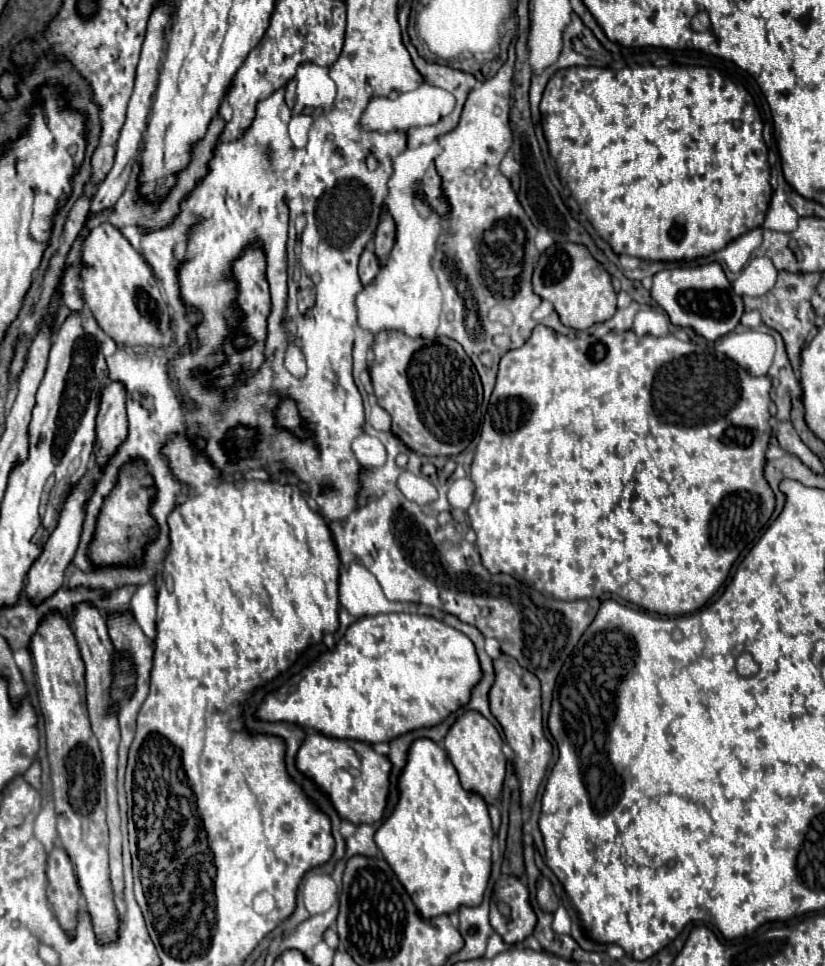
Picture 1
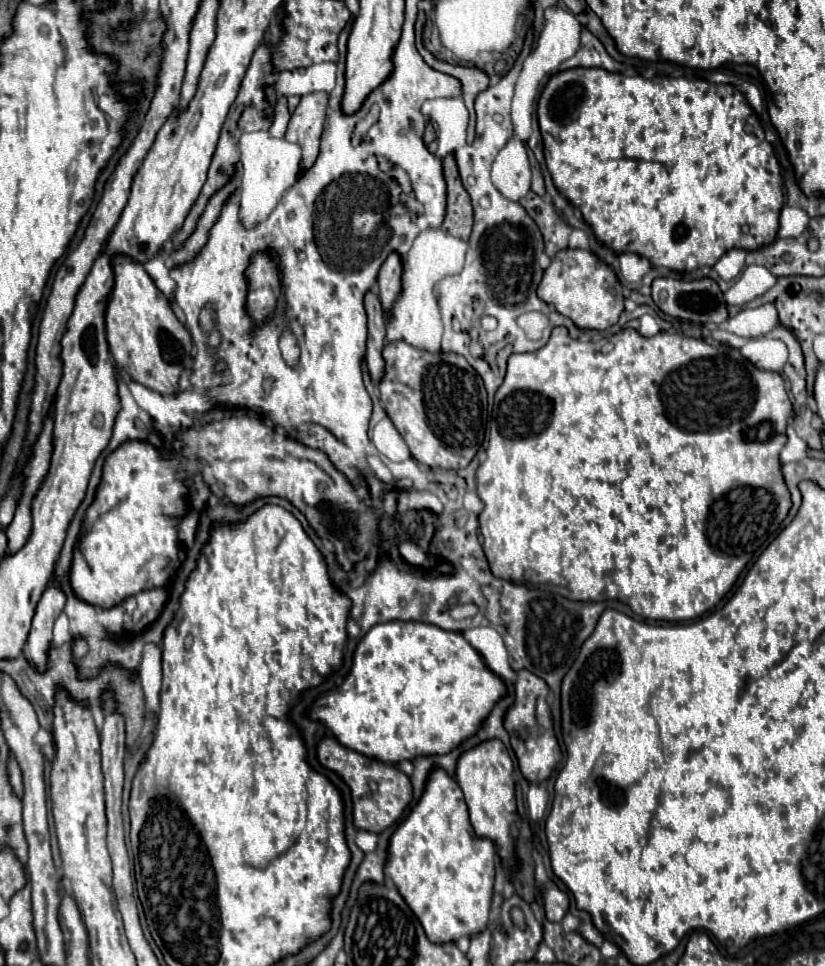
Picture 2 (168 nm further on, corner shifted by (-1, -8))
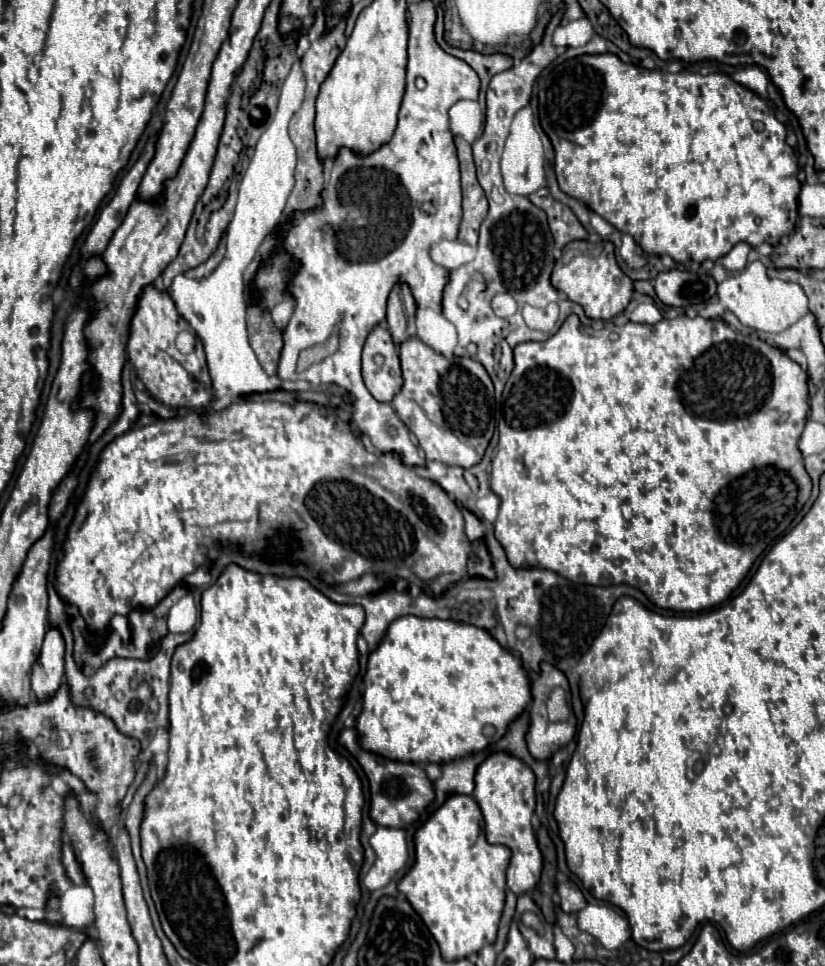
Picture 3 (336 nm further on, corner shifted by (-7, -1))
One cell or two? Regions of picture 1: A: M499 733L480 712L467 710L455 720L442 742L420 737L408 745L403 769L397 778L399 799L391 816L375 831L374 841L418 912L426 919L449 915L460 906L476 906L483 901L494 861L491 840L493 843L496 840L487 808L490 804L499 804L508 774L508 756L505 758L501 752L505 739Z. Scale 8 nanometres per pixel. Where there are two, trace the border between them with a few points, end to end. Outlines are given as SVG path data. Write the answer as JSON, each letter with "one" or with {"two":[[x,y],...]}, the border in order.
{"A":{"two":[[441,742],[456,770],[460,783],[467,789],[476,791],[487,805]]}}

